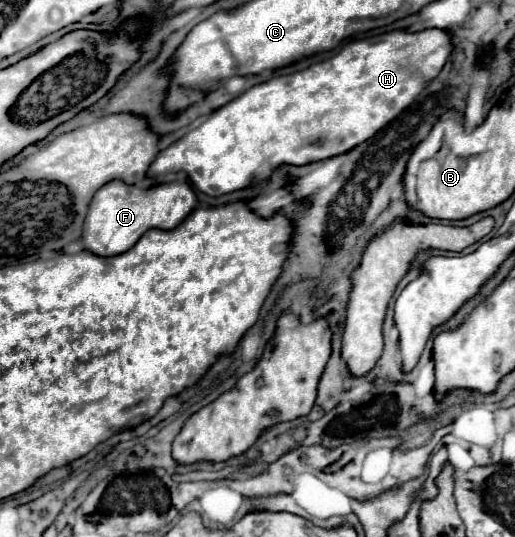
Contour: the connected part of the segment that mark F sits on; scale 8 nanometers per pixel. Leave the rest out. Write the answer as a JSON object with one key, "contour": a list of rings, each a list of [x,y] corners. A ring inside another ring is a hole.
{"contour":[[[111,181],[91,199],[83,223],[81,243],[87,251],[101,257],[121,255],[129,251],[149,229],[175,229],[193,211],[195,203],[197,197],[189,183],[163,183],[149,189],[139,189],[135,185],[125,185],[123,181]]]}

